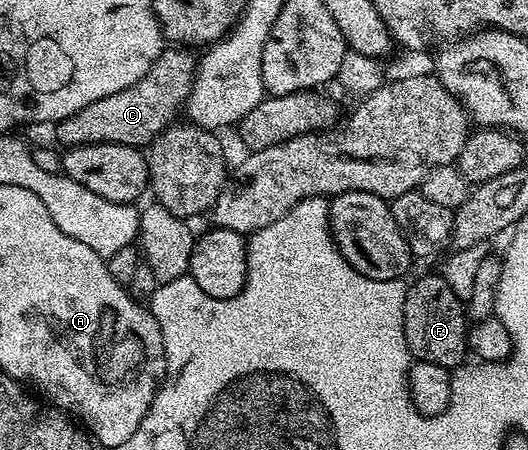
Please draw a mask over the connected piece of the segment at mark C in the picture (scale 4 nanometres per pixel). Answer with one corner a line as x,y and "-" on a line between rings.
185,46
162,47
161,56
151,66
151,70
147,70
147,74
143,74
143,78
139,78
139,82
135,82
107,98
99,98
99,102
91,102
91,106
83,106
83,110
79,110
60,121
56,125
58,138
69,148
77,148
80,144
122,144
123,146
144,149
152,144
153,139
164,128
169,127
178,119
177,111
180,108
182,111
186,107
193,89
193,75
197,73
199,63
198,57
196,55
193,57
189,52
192,51

